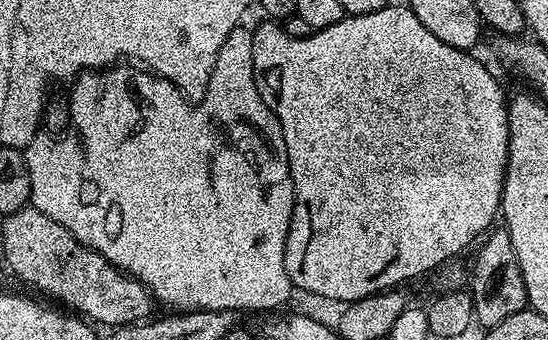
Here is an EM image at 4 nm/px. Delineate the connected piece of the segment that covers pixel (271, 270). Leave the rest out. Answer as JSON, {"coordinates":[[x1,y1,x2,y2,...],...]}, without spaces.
{"coordinates":[[240,24,233,32,229,32,229,40,221,44,221,52,217,52,215,67,207,85,203,98,192,104,171,82,166,82,158,74,142,72,135,64,116,64,102,70,88,70,74,79,75,87,69,97,70,129,79,137,80,148,75,142,60,140,58,137,40,132,25,148,27,175,31,185,30,205,37,207,45,216,57,220,81,244,96,250,105,260,130,274,140,284,150,290,156,303,164,302,172,311,189,310,275,310,283,306,293,295,293,287,285,272,285,240,289,232,289,224,293,216,293,180,289,172,289,156,285,148,285,136,281,132,281,124,277,116,261,100,261,92,257,92,255,69,253,68,253,33]]}

